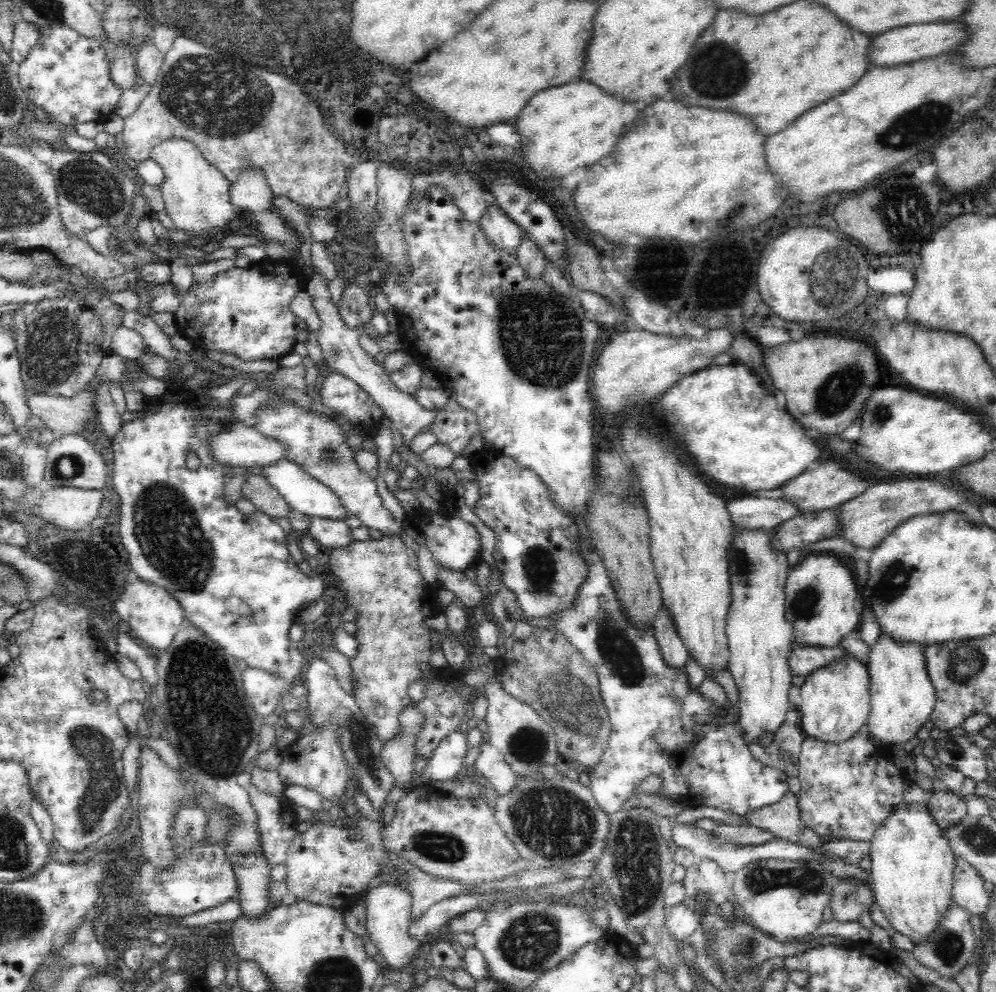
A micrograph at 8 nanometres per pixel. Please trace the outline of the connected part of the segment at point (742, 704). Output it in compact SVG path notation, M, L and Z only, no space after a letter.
M735 531L728 552L729 582L731 582L732 604L729 606L725 631L729 640L730 672L739 690L737 732L747 745L758 743L766 735L772 739L787 719L790 708L788 690L793 685L790 665L792 642L791 626L785 613L785 586L787 583L788 561L786 553L771 546L771 531Z

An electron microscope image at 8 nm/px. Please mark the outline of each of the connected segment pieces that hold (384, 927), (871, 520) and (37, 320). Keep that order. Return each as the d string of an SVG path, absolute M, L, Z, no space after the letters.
M395 884L380 886L376 890L371 890L366 896L366 922L364 922L366 923L366 934L378 949L378 955L384 959L385 967L390 970L400 970L411 963L420 964L416 960L416 953L423 950L421 947L427 946L426 941L416 940L409 934L412 901L411 894Z
M900 480L890 486L888 484L876 486L874 484L868 490L860 493L860 496L855 496L836 508L838 528L836 528L834 536L844 538L856 548L872 550L894 528L906 520L910 520L913 516L954 510L966 498L968 498L966 492L960 492L954 486L946 486L936 480Z
M68 283L56 298L20 304L12 314L16 352L28 392L73 399L96 375L104 358L113 355L112 338L122 328L124 309L101 288L81 290Z

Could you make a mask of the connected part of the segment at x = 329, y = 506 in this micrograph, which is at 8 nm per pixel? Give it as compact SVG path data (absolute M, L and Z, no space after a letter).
M282 459L264 467L264 477L272 487L285 497L286 502L294 511L300 511L309 517L322 517L322 519L336 519L337 521L347 520L349 512L344 508L341 500L333 494L332 489L321 484L318 480L312 479L300 466L288 459Z

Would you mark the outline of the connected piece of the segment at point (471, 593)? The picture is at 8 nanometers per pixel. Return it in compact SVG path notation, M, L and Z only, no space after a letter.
M438 565L437 580L440 587L451 590L455 594L456 602L462 607L478 608L482 605L485 595L470 574L450 571Z

